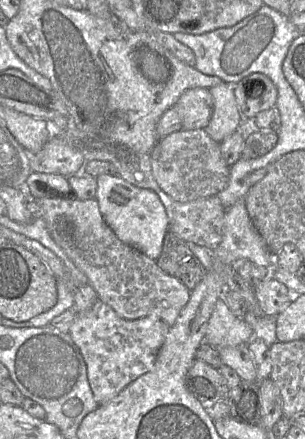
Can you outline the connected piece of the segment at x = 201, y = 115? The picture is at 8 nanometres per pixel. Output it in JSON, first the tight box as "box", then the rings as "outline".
{"box":[173,88,213,130],"outline":[[[207,88],[186,90],[173,106],[179,113],[183,130],[205,129],[213,112],[213,98]]]}

